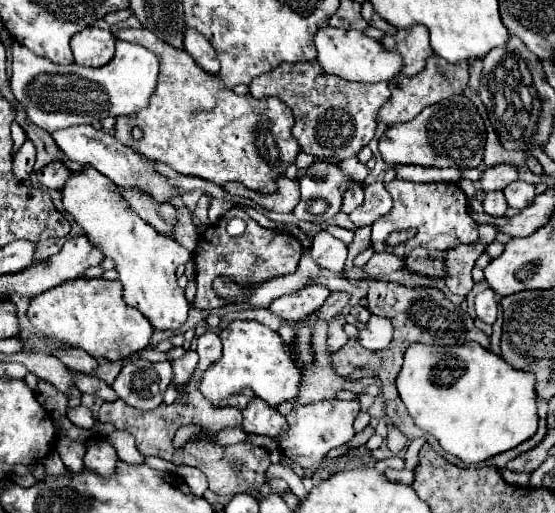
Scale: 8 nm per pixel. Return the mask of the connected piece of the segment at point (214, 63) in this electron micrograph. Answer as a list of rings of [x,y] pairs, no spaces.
[[[187,28],[185,30],[185,40],[183,40],[185,50],[189,52],[189,56],[209,74],[217,74],[219,72],[219,60],[215,56],[213,46],[209,44],[209,40],[205,36],[201,36],[197,30]]]

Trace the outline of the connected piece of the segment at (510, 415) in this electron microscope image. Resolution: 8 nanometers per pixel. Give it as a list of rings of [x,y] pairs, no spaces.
[[[477,342],[461,346],[409,344],[397,376],[399,398],[415,424],[465,464],[483,462],[519,446],[537,430],[535,380]]]

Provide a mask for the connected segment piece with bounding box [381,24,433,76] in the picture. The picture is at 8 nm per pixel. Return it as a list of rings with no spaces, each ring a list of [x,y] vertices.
[[[417,24],[411,30],[399,30],[395,36],[385,36],[381,40],[385,50],[399,52],[403,58],[401,76],[419,74],[425,66],[425,60],[433,54],[429,46],[429,32],[425,26]]]

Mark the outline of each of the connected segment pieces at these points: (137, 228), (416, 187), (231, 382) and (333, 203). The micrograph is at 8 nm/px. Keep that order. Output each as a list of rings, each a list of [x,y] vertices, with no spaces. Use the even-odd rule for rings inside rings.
[[[85,168],[81,172],[71,172],[67,184],[61,188],[63,208],[73,216],[73,220],[85,230],[85,236],[91,240],[105,258],[115,262],[115,270],[123,284],[123,298],[129,306],[141,310],[153,328],[159,330],[177,330],[189,312],[183,290],[177,286],[175,270],[179,264],[191,258],[191,252],[177,244],[177,240],[157,234],[155,228],[137,218],[137,212],[121,200],[117,186],[101,176],[95,168]]]
[[[393,180],[393,182],[385,184],[385,188],[393,198],[393,208],[385,216],[381,216],[377,222],[373,222],[371,240],[375,244],[375,250],[393,252],[393,254],[405,258],[405,266],[413,272],[443,278],[445,276],[443,252],[447,248],[455,248],[459,244],[471,244],[479,238],[477,226],[467,216],[469,200],[465,198],[465,194],[459,190],[457,184],[445,184],[445,182],[419,184],[419,182]],[[409,228],[417,230],[417,234],[413,238],[409,238],[407,242],[401,242],[397,246],[385,244],[385,240],[391,232],[409,230]]]
[[[233,320],[219,332],[219,338],[223,342],[223,356],[205,370],[201,380],[201,392],[211,404],[219,408],[221,402],[237,396],[245,388],[251,388],[257,398],[271,406],[297,396],[301,370],[293,364],[291,354],[275,330],[255,320]]]
[[[313,162],[299,180],[301,200],[293,214],[297,220],[323,224],[341,210],[341,198],[353,180],[333,162]]]

